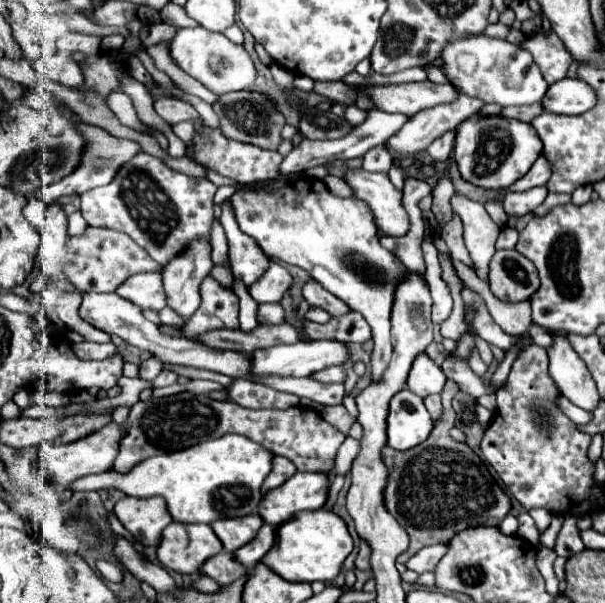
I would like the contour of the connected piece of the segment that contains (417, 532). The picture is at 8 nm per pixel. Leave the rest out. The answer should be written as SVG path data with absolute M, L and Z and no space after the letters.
M448 381L442 389L444 413L424 443L408 451L384 447L384 463L390 469L388 487L384 491L386 507L410 535L410 547L400 555L400 563L406 563L422 547L448 543L466 527L500 525L512 507L510 497L490 477L480 457L466 443L458 443L448 435L456 423L452 409L452 397L456 393L458 385Z

